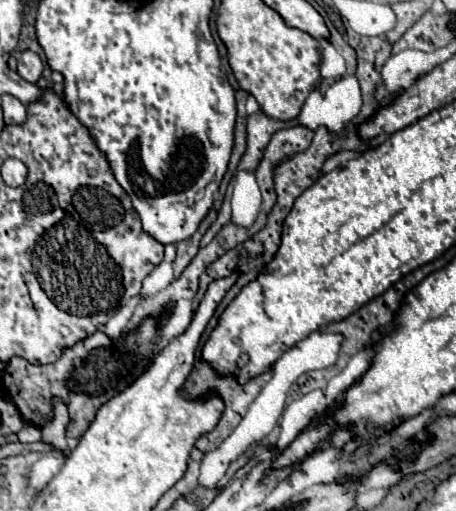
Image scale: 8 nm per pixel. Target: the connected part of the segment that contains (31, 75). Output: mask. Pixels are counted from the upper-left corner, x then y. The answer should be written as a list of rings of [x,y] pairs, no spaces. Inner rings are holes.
[[[26,50],[18,62],[18,74],[26,80],[26,82],[38,82],[38,78],[42,76],[44,64],[40,60],[40,56],[32,50]]]

